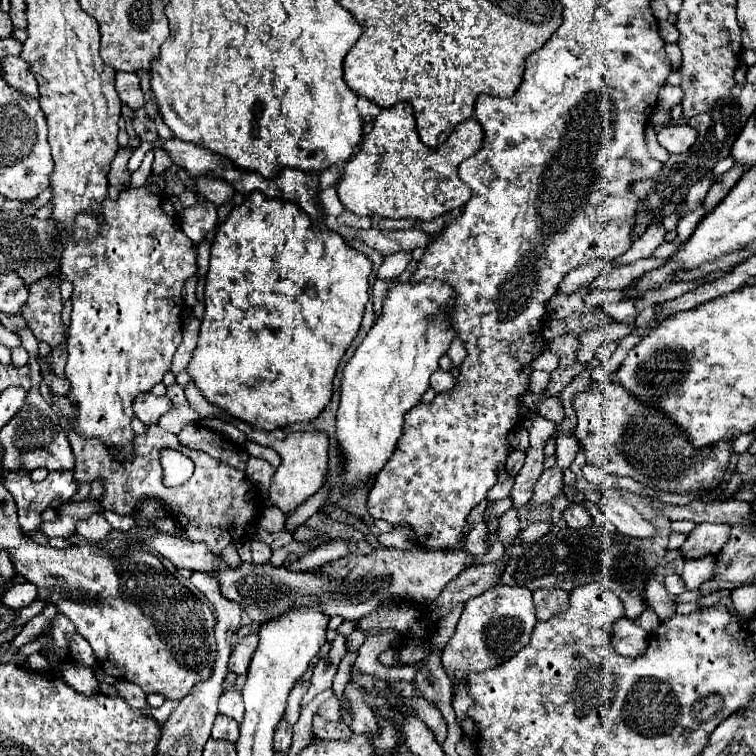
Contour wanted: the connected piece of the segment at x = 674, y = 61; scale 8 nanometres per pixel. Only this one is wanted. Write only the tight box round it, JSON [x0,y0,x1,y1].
[665,43,682,69]

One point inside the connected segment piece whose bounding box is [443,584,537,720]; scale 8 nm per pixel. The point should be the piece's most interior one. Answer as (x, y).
(494, 626)

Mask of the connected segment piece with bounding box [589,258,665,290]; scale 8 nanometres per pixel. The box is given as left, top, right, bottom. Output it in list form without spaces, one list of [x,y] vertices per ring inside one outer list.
[[[645,258],[641,262],[633,262],[629,266],[617,266],[607,276],[598,276],[597,280],[589,286],[591,290],[621,290],[629,286],[633,280],[643,276],[645,272],[663,266],[665,260],[655,260],[655,258]]]

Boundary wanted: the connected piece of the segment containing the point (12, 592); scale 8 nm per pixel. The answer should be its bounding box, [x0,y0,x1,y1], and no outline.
[3,581,37,610]

